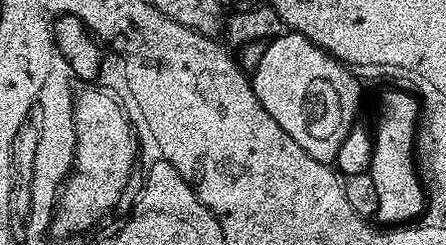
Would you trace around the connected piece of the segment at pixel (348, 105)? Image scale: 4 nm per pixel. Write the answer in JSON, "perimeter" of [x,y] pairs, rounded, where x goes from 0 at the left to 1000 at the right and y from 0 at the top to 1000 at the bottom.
{"perimeter":[[[641,127],[608,163],[581,233],[570,298],[563,302],[565,359],[581,420],[599,453],[599,469],[614,482],[641,543],[677,608],[722,669],[740,673],[753,653],[756,624],[791,514],[791,478],[803,453],[812,363],[794,302],[760,241],[749,237],[722,196],[704,184],[682,139]]]}

